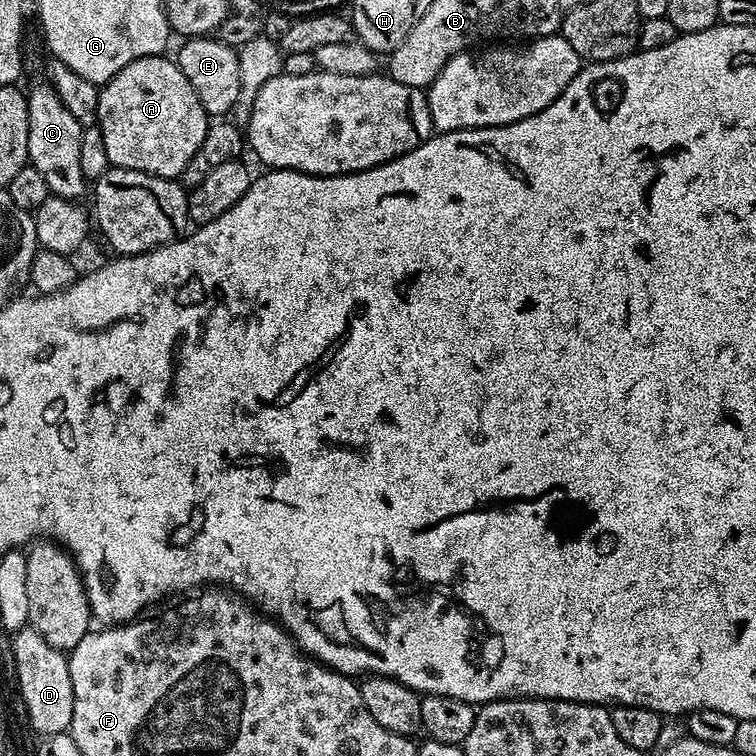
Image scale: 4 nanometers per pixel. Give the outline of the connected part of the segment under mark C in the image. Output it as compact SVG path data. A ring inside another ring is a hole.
M41 78L37 84L26 88L28 98L28 164L46 178L46 186L53 196L61 196L63 200L83 201L84 191L89 191L89 181L84 179L78 166L80 161L82 121L74 118L66 106L58 98L47 79Z

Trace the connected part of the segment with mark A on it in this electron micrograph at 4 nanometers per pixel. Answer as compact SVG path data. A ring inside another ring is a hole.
M167 55L138 58L127 64L114 78L100 88L100 97L96 103L95 123L102 130L102 142L106 146L106 158L114 168L142 170L155 176L169 178L183 177L186 162L194 158L198 146L202 146L202 138L206 138L206 130L210 123L208 111L198 102L198 94L194 94L194 86L186 82L186 74L178 67L175 59Z

